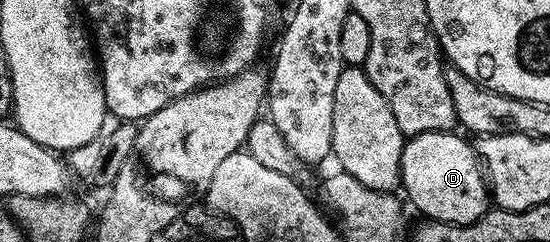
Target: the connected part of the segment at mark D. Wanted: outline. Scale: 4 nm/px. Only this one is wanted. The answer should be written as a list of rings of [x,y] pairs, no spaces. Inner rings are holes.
[[[435,131],[413,135],[405,142],[400,166],[400,182],[402,191],[408,194],[407,202],[417,207],[424,214],[423,218],[438,223],[463,225],[473,223],[483,217],[490,207],[490,191],[486,186],[486,175],[476,154],[475,146],[463,139],[463,134],[456,135],[452,131]]]

